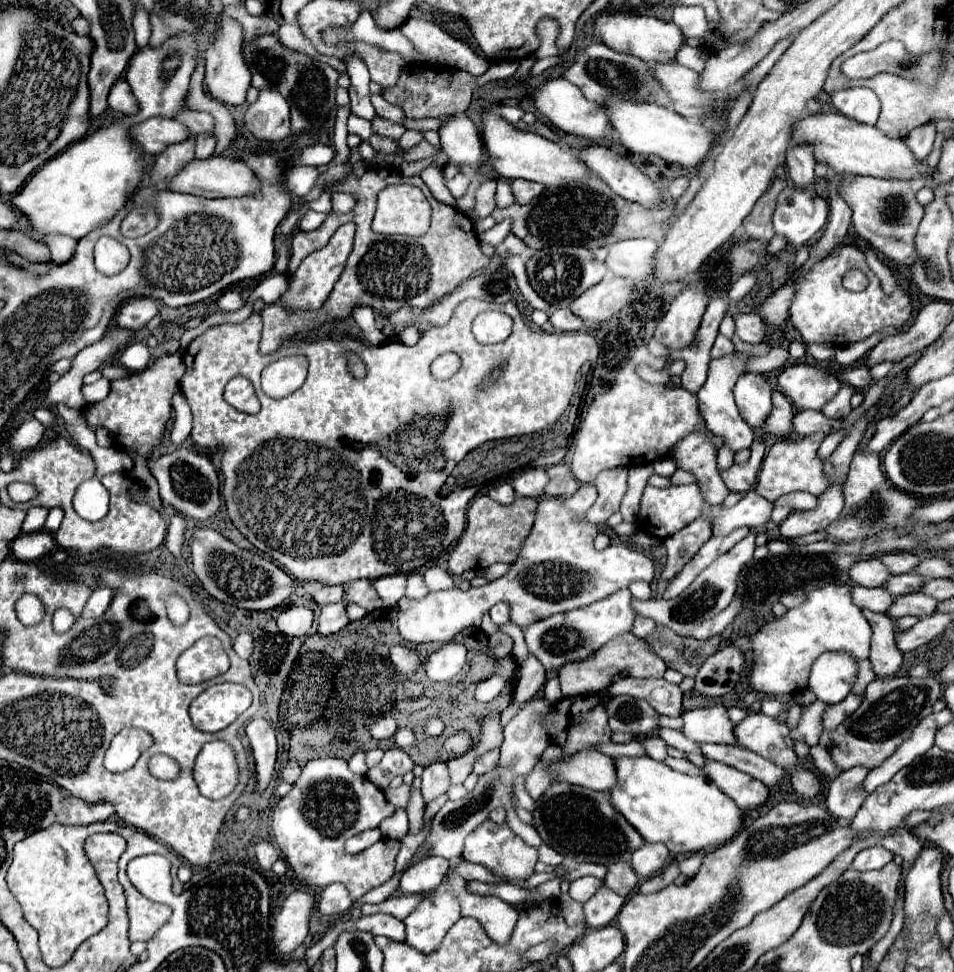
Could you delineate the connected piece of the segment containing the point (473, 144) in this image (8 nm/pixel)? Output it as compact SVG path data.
M465 114L451 116L449 120L445 120L439 128L439 136L441 150L453 164L479 168L489 160L477 126Z

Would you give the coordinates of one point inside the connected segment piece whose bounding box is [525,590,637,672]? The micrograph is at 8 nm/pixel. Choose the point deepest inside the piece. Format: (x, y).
(562, 638)

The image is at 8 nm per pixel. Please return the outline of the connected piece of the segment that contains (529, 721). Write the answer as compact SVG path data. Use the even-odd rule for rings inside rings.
M539 700L539 702L531 702L527 704L523 710L517 712L517 716L511 718L511 722L505 726L505 740L501 746L501 758L499 764L489 770L487 774L479 776L477 786L471 794L467 794L461 800L455 802L445 802L443 808L437 812L435 820L433 820L433 828L431 828L431 836L425 840L425 844L429 844L431 854L433 856L443 856L443 858L459 858L463 852L463 840L465 836L475 830L493 808L503 806L509 808L511 806L511 792L515 788L515 780L519 776L525 776L533 770L533 766L539 762L539 756L545 752L545 748L549 746L549 736L541 724L541 716L547 714L553 706L547 700Z

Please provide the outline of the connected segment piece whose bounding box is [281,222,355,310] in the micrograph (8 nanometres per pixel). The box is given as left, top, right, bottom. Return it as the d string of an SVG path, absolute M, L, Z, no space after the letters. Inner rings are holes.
M351 222L343 224L325 248L303 258L297 272L289 280L289 290L281 296L281 302L285 302L285 306L289 306L289 308L309 308L309 310L319 308L325 302L325 298L329 296L329 292L333 290L335 282L339 280L339 276L345 268L345 262L353 248L353 234L355 234L355 226Z

